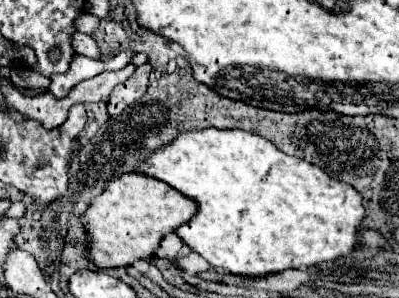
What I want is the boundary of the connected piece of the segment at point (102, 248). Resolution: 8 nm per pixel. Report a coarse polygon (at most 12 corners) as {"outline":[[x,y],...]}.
{"outline":[[124,173],[82,217],[100,269],[152,259],[196,203]]}

